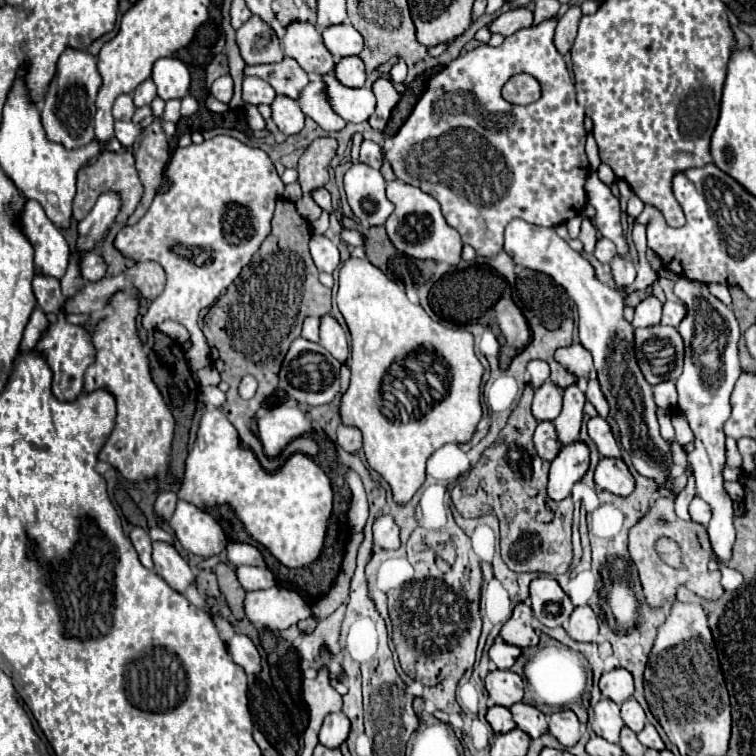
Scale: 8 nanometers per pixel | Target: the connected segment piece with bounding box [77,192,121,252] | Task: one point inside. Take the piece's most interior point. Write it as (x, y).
(101, 217)

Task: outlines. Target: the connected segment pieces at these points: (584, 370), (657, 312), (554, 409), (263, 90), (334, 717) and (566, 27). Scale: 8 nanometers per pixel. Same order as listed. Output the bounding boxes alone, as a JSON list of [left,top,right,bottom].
[[555,344,593,378],[633,296,661,328],[531,380,563,422],[243,76,277,104],[319,712,349,748],[555,6,581,54]]

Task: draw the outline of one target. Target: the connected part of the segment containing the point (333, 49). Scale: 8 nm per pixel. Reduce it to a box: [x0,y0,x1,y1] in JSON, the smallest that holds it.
[323,22,363,62]

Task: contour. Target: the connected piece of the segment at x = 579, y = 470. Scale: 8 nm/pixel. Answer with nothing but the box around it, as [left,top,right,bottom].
[547,442,589,500]

